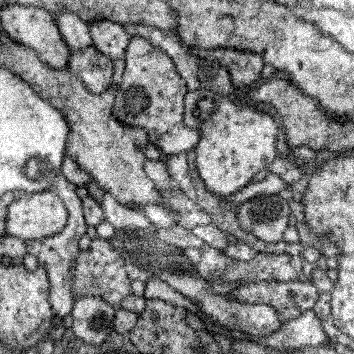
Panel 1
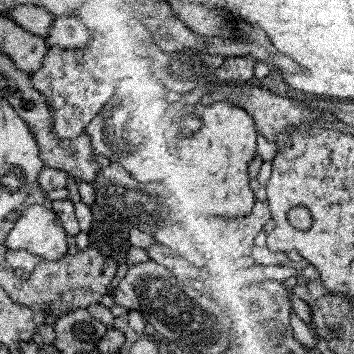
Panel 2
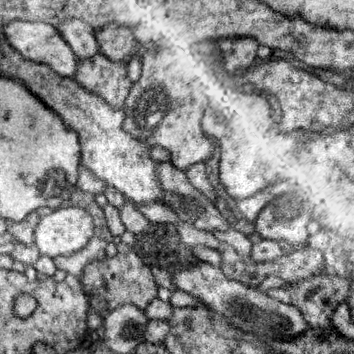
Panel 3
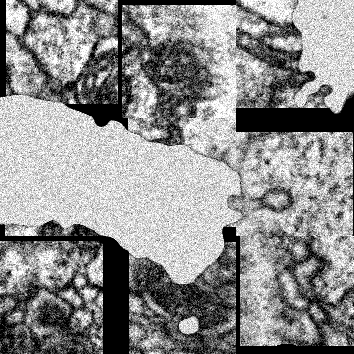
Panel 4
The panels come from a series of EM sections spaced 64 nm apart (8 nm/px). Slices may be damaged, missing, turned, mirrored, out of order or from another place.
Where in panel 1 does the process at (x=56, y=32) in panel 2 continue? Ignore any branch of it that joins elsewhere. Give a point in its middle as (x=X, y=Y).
(x=110, y=39)

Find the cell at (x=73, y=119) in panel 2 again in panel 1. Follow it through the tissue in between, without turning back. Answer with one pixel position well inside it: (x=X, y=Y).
(x=97, y=71)

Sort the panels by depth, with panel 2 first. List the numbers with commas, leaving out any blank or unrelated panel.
2, 4, 3, 1

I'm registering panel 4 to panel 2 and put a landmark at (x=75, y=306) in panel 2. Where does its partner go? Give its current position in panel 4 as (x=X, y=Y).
(x=41, y=287)

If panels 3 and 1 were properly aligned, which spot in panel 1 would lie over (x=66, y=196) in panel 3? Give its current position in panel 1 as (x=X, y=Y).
(x=43, y=181)

